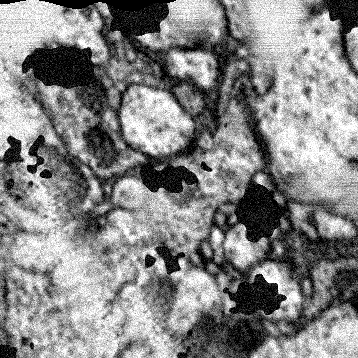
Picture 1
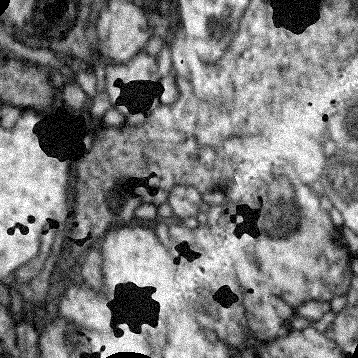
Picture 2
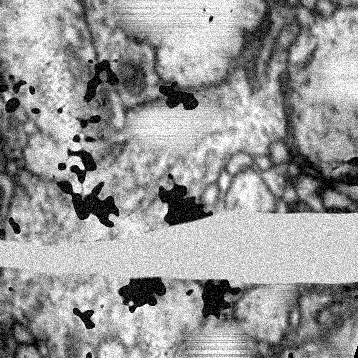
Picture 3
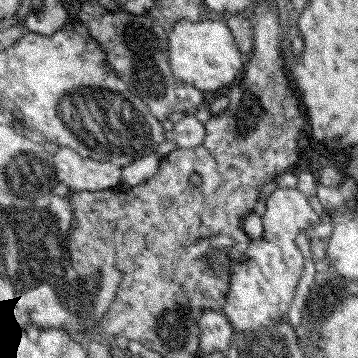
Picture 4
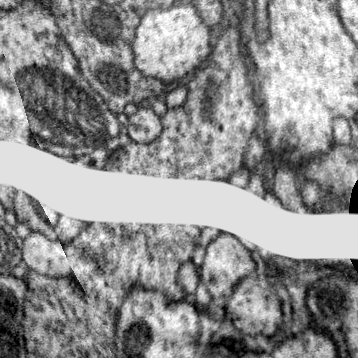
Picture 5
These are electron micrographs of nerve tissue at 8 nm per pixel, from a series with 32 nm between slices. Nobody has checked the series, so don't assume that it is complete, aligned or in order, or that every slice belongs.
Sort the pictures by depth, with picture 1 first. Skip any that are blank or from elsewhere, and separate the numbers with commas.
1, 3, 5, 2, 4

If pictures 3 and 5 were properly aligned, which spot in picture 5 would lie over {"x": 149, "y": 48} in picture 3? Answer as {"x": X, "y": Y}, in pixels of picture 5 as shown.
{"x": 124, "y": 45}

